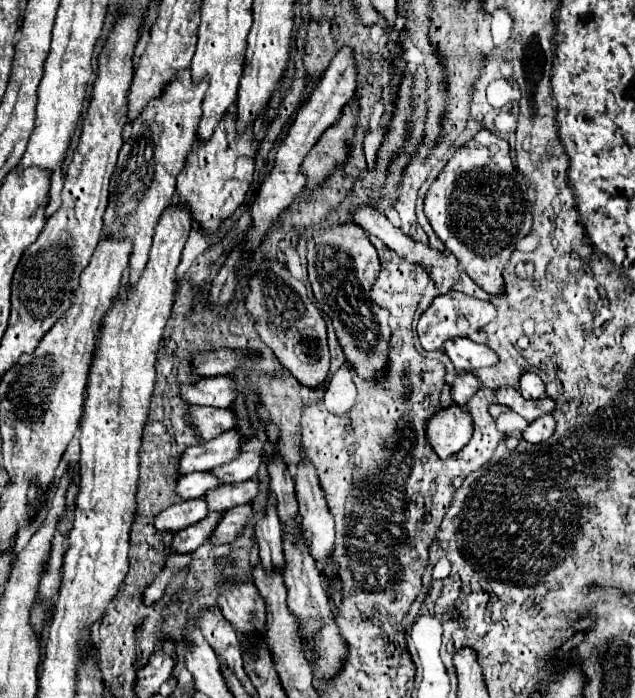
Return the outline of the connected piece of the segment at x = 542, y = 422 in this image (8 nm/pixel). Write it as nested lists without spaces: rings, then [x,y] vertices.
[[[544,414],[526,426],[522,438],[530,444],[540,444],[546,442],[552,434],[554,434],[554,418],[550,414]]]

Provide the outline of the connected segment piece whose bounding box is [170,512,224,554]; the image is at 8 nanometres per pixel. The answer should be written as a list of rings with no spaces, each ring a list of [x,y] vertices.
[[[210,512],[200,522],[196,522],[192,526],[176,532],[174,538],[172,538],[172,542],[170,542],[170,552],[172,554],[190,554],[198,546],[202,546],[204,542],[208,542],[208,536],[212,534],[212,530],[218,524],[218,520],[222,518],[222,514],[224,512]]]

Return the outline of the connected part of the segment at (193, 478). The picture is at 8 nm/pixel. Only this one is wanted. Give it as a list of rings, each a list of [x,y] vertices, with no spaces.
[[[192,472],[178,478],[176,494],[182,500],[192,500],[192,498],[204,496],[204,492],[208,492],[210,488],[216,488],[218,484],[220,484],[218,478],[212,476],[210,472]]]

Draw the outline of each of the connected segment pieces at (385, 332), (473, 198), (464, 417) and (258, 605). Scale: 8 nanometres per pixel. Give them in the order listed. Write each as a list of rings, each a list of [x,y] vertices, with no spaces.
[[[332,224],[330,228],[314,230],[306,244],[306,260],[314,298],[320,310],[330,316],[346,360],[362,378],[384,376],[390,340],[390,314],[376,306],[370,298],[372,284],[378,278],[380,260],[376,248],[368,240],[368,234],[360,230],[358,224]]]
[[[480,130],[472,140],[460,146],[428,188],[424,214],[464,272],[484,292],[492,296],[504,294],[502,270],[514,252],[516,242],[532,228],[528,186],[516,174],[508,142],[490,130]]]
[[[462,406],[442,408],[434,418],[428,420],[426,428],[428,442],[440,458],[448,458],[462,450],[472,438],[472,416]]]
[[[252,582],[226,588],[218,598],[218,608],[240,636],[260,636],[266,626],[266,606]]]

